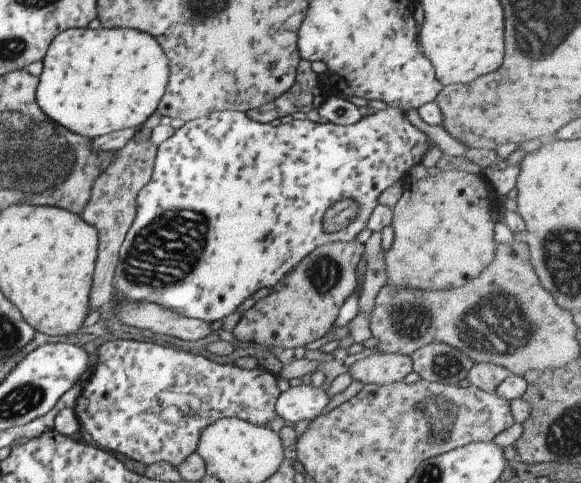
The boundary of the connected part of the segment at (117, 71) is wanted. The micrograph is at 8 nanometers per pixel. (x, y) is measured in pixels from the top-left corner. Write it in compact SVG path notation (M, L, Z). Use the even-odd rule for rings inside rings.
M72 27L63 30L50 41L40 61L43 65L35 88L38 108L56 124L87 139L122 129L139 128L152 112L156 112L158 100L164 94L169 79L169 64L160 45L148 33L124 27Z

